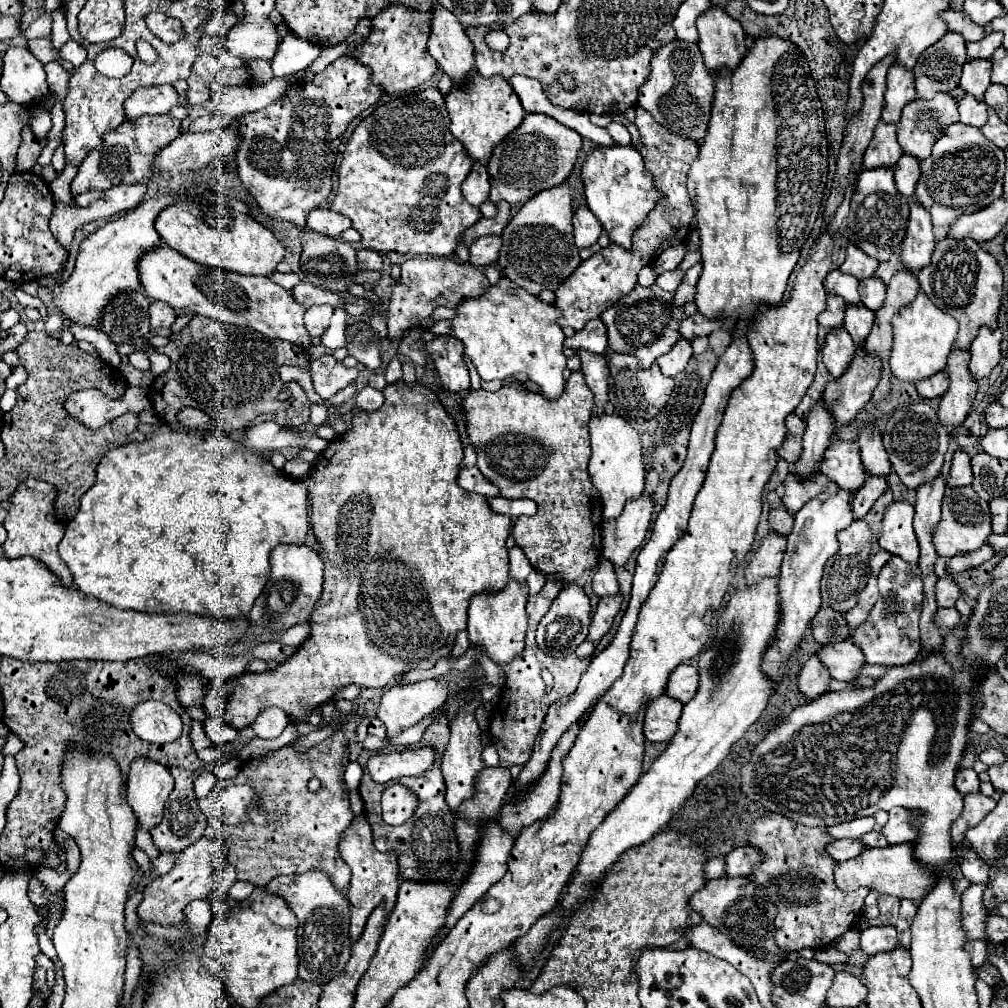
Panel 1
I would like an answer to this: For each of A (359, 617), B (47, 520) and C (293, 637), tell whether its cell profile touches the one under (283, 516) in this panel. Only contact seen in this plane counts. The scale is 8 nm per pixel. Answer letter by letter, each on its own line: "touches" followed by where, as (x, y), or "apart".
A: touches (308, 503)
B: touches (62, 558)
C: apart

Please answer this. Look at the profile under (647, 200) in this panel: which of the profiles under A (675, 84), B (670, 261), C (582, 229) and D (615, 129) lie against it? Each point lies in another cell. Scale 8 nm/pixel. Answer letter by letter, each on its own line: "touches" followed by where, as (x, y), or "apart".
A: apart
B: apart
C: touches (595, 216)
D: touches (623, 145)

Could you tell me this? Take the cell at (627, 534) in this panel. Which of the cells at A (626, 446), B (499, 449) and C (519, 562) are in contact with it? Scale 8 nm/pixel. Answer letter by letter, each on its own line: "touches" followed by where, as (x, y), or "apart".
A: touches (623, 508)
B: touches (601, 539)
C: apart

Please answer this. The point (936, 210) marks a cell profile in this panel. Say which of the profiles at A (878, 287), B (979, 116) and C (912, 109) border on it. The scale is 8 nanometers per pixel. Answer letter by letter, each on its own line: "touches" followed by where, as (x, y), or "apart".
A: apart
B: touches (969, 125)
C: touches (936, 140)

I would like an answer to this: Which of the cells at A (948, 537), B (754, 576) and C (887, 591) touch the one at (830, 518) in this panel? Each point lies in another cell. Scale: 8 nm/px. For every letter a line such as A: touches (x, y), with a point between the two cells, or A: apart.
A: apart
B: touches (783, 556)
C: apart

